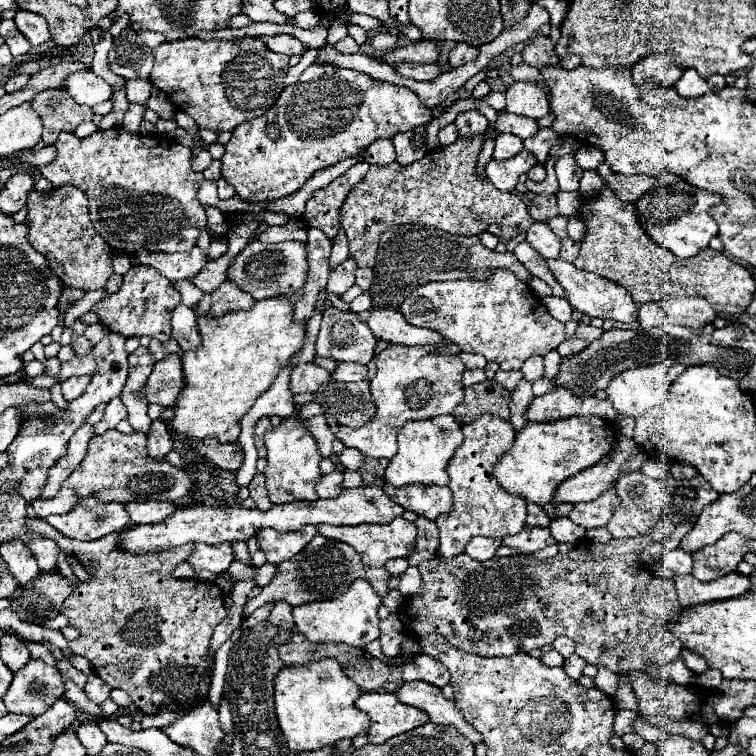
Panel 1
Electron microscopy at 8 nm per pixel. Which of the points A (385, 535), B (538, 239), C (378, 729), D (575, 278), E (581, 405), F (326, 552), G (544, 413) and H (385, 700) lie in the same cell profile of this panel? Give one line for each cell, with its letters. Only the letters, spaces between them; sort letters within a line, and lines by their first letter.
A
B
C H
D
E G
F

